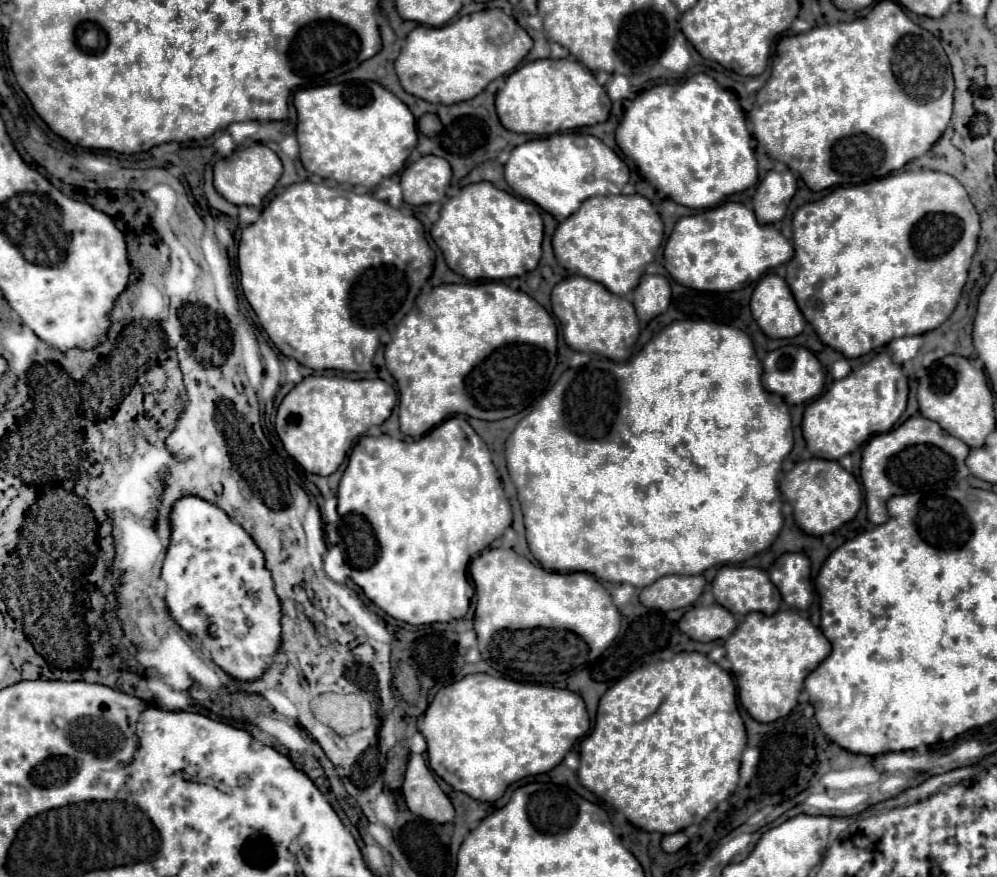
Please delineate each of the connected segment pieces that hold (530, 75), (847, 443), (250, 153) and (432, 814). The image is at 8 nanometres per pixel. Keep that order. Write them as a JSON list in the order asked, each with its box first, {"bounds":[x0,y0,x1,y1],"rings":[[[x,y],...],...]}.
[{"bounds":[495,59,611,135],"rings":[[[537,59],[513,71],[495,99],[497,115],[505,129],[515,133],[551,135],[575,127],[603,123],[611,111],[611,99],[595,75],[573,59]]]},{"bounds":[803,353,907,459],"rings":[[[877,353],[869,363],[861,365],[857,371],[847,375],[845,379],[835,381],[819,399],[815,399],[811,405],[807,405],[803,415],[803,437],[807,441],[807,449],[821,459],[841,459],[843,455],[851,453],[853,449],[863,447],[871,437],[877,433],[887,433],[893,429],[893,425],[899,421],[901,413],[907,406],[907,377],[903,375],[901,367],[891,361],[887,353]]]},{"bounds":[215,143,283,207],"rings":[[[257,143],[253,147],[239,149],[233,155],[219,159],[215,163],[215,189],[233,205],[259,207],[263,203],[265,195],[279,181],[281,173],[283,173],[283,165],[281,165],[281,159],[277,157],[277,153],[273,149],[269,149],[267,145]]]},{"bounds":[403,755,455,823],"rings":[[[411,755],[409,759],[405,771],[403,795],[409,811],[427,821],[449,823],[455,817],[455,809],[449,797],[437,785],[433,773],[429,771],[421,755]]]}]

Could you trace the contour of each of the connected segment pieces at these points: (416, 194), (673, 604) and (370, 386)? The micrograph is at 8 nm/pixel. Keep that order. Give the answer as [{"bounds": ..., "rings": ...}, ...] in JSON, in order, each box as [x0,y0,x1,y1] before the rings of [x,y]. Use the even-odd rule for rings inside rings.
[{"bounds":[401,155,451,205],"rings":[[[435,155],[421,157],[401,173],[401,189],[405,203],[425,205],[443,201],[451,177],[451,165],[445,159]]]},{"bounds":[639,575,705,611],"rings":[[[667,575],[657,579],[653,585],[645,587],[639,599],[649,609],[671,611],[693,605],[703,593],[703,587],[705,587],[703,575],[687,575],[687,577]]]},{"bounds":[275,375,395,475],"rings":[[[309,375],[281,401],[275,417],[275,429],[285,451],[307,473],[331,475],[345,461],[353,443],[391,415],[395,403],[395,389],[381,379],[353,381],[345,377]]]}]

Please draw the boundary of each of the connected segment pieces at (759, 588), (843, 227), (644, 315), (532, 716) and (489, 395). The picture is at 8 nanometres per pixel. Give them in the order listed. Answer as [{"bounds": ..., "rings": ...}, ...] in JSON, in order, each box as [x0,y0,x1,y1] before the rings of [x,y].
[{"bounds":[713,567,781,615],"rings":[[[721,567],[717,577],[713,579],[713,595],[719,605],[723,605],[733,615],[747,615],[751,611],[761,611],[765,615],[771,615],[779,609],[781,595],[777,587],[771,583],[769,575],[763,569],[757,567]]]},{"bounds":[785,171,979,359],"rings":[[[903,171],[879,181],[837,186],[821,201],[799,207],[793,215],[795,253],[785,279],[819,339],[853,359],[893,339],[923,335],[945,323],[967,281],[977,239],[979,215],[955,177],[939,171]]]},{"bounds":[633,275,671,319],"rings":[[[643,275],[635,287],[633,305],[639,319],[653,319],[667,311],[671,303],[671,287],[663,275]]]},{"bounds":[421,673,589,801],"rings":[[[473,673],[435,695],[421,733],[427,739],[429,765],[439,777],[473,799],[497,801],[511,783],[559,765],[589,727],[579,693]]]},{"bounds":[385,281,557,437],"rings":[[[503,281],[477,285],[445,283],[417,297],[415,307],[399,323],[393,341],[385,347],[385,361],[401,393],[401,431],[407,437],[421,437],[447,419],[449,413],[499,421],[533,407],[549,389],[549,379],[557,363],[557,327],[553,317],[535,299],[523,291],[511,291]]]}]

